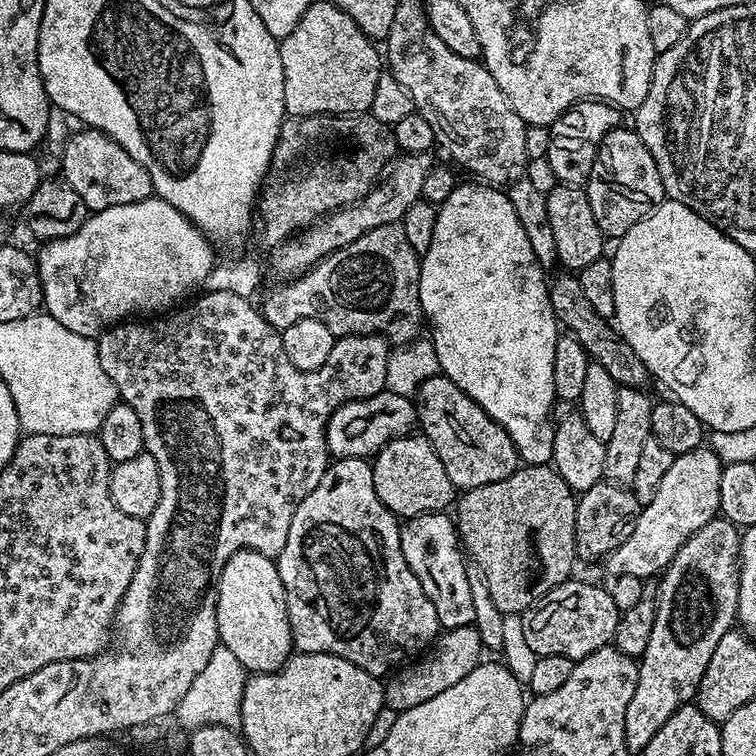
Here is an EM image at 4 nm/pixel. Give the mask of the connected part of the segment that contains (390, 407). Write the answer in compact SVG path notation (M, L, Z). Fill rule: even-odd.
M385 390L365 400L352 400L340 407L328 420L326 442L333 457L372 458L393 438L407 436L416 427L415 403L409 397Z

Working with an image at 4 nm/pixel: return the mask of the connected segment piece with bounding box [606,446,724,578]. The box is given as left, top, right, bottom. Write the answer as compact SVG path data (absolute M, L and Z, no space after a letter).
M701 446L690 450L681 456L672 457L670 471L662 478L662 483L658 486L658 494L654 494L654 502L643 505L640 510L640 517L634 526L634 534L622 542L606 558L608 572L612 576L648 576L644 578L656 578L668 567L668 563L682 550L685 542L691 538L706 522L717 519L720 511L720 499L718 498L718 489L722 487L722 470L718 454L714 454L712 449L707 446Z

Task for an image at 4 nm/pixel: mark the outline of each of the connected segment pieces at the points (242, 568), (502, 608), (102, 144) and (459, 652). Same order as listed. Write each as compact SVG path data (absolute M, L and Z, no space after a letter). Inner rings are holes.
M257 552L234 554L222 570L216 596L221 645L229 648L238 662L244 664L245 673L277 672L294 652L277 561Z
M548 464L521 466L516 469L514 474L510 474L510 478L502 478L502 482L490 482L486 486L467 489L461 496L464 497L461 500L459 497L454 504L454 509L456 508L456 512L454 511L454 519L456 522L456 530L460 537L460 543L466 549L471 563L482 570L482 574L486 578L486 586L490 586L490 598L494 598L494 606L498 606L500 612L505 614L523 614L527 612L547 592L554 590L554 586L558 586L561 582L569 579L573 575L572 567L578 563L578 557L576 555L576 531L574 530L577 497L574 495L572 488L566 486L566 482L558 475L555 468Z
M95 130L73 131L65 142L63 155L58 162L64 167L62 176L74 186L82 202L92 212L101 212L110 206L126 206L130 202L142 202L153 195L150 174L118 142L104 132Z
M474 626L447 629L419 659L399 669L385 683L385 707L393 709L399 714L413 709L422 702L430 702L430 698L442 694L442 690L450 690L450 686L462 682L462 678L466 678L466 674L470 674L470 670L474 670L482 663L483 656L480 655L485 655L485 652L482 638Z

